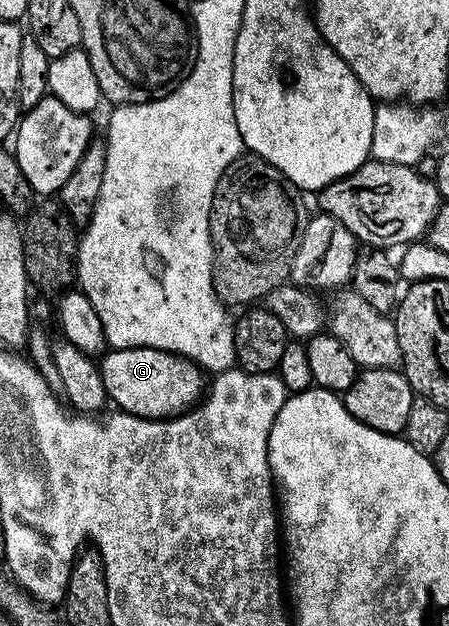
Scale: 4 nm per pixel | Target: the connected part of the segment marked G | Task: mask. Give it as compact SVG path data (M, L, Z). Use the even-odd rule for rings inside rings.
M150 347L108 350L98 362L106 398L116 408L144 419L169 419L190 410L205 391L202 368L192 360Z

